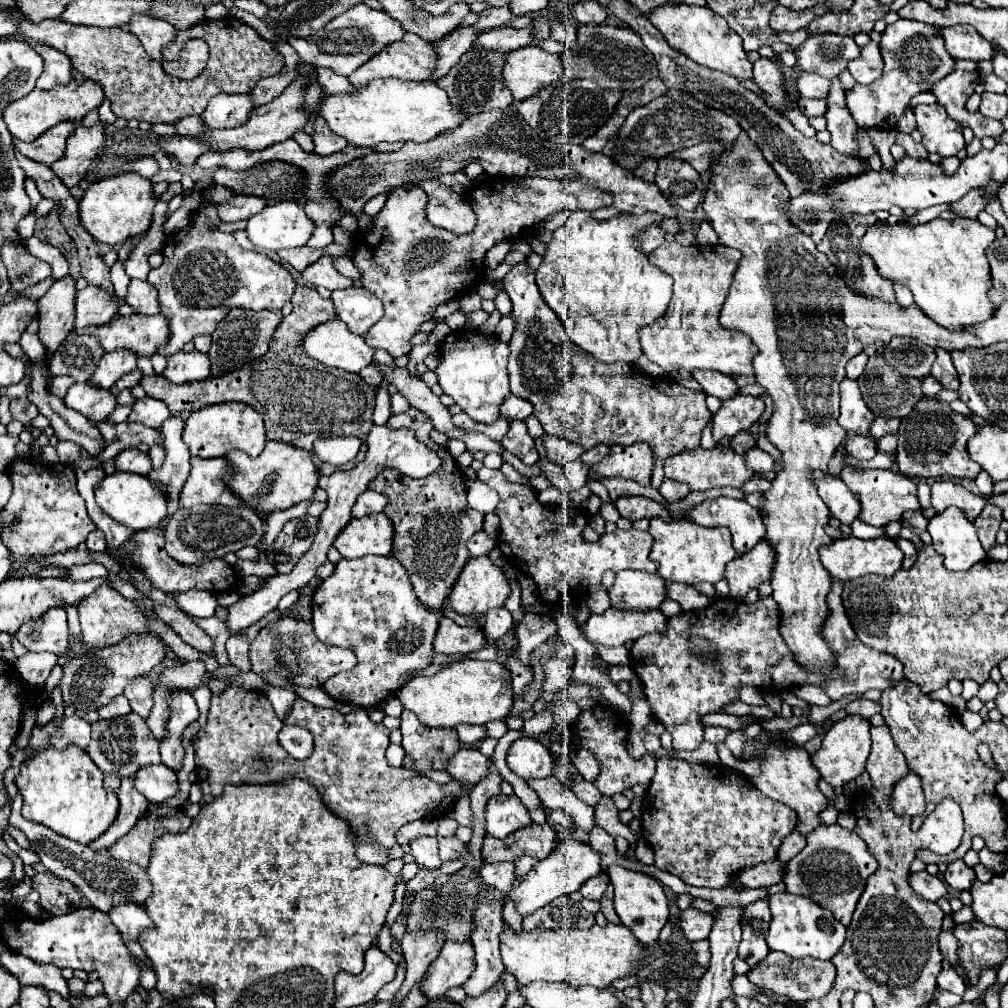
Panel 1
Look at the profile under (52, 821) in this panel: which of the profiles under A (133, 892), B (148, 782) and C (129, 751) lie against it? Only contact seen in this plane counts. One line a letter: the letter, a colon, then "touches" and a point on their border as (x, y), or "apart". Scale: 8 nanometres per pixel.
A: touches (47, 826)
B: apart
C: touches (93, 762)

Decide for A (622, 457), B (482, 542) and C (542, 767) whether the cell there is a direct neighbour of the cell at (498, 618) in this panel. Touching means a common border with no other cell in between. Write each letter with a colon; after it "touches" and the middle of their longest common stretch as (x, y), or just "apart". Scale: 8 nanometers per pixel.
A: apart
B: apart
C: apart

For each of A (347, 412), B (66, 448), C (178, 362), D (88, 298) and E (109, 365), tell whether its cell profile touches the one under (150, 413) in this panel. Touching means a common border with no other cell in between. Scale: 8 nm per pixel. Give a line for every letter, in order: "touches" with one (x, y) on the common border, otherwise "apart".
A: touches (162, 402)
B: apart
C: apart
D: apart
E: apart

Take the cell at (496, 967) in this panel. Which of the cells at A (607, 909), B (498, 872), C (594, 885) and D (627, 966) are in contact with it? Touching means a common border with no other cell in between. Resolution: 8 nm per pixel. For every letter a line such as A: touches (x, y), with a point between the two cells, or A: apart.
A: apart
B: touches (497, 891)
C: apart
D: touches (499, 946)

